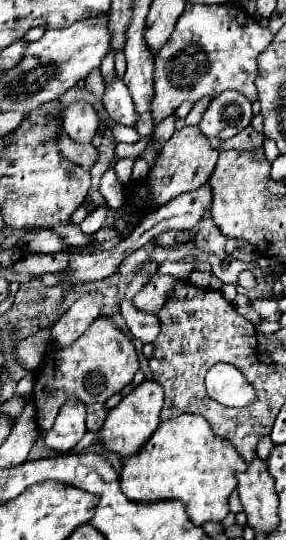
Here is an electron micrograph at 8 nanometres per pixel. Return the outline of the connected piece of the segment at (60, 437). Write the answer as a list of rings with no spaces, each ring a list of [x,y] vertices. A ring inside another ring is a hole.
[[[68,400],[60,414],[56,416],[54,425],[46,434],[46,446],[54,452],[70,452],[86,432],[86,406],[80,400]]]

